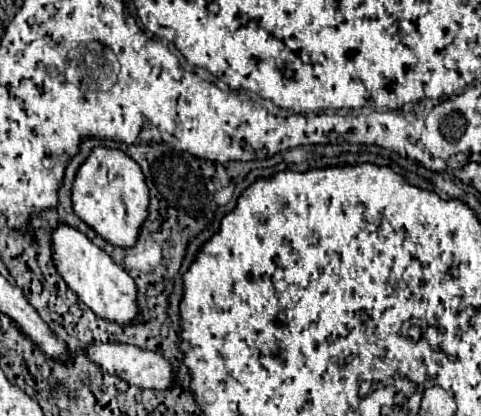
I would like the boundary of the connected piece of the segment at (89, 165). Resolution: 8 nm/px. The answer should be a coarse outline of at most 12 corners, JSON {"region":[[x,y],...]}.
{"region":[[95,148],[75,214],[119,248],[137,242],[151,196],[139,164]]}

